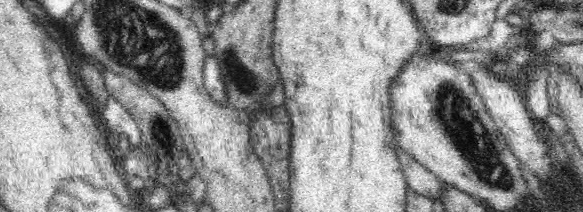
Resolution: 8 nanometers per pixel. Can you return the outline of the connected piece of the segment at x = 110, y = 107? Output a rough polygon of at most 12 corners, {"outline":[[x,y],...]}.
{"outline":[[111,93],[103,107],[110,129],[126,135],[130,146],[142,144],[142,132]]}

